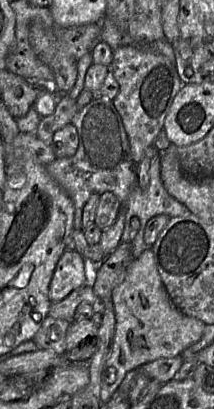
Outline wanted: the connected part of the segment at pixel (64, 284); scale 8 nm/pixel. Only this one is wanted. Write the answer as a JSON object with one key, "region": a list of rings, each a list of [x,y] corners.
{"region":[[[66,249],[54,270],[50,286],[49,299],[59,302],[72,291],[90,283],[91,267],[82,254]]]}

